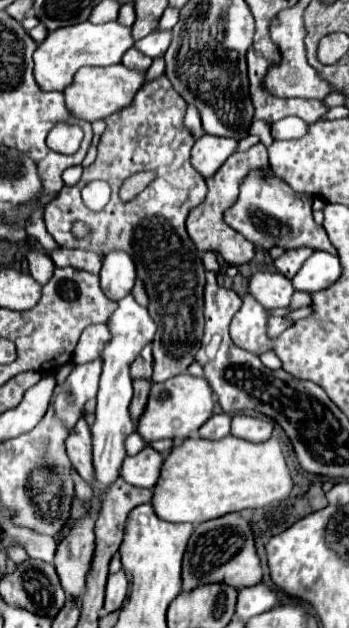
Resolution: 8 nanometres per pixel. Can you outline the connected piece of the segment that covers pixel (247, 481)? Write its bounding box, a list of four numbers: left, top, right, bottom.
[151,435,293,525]

